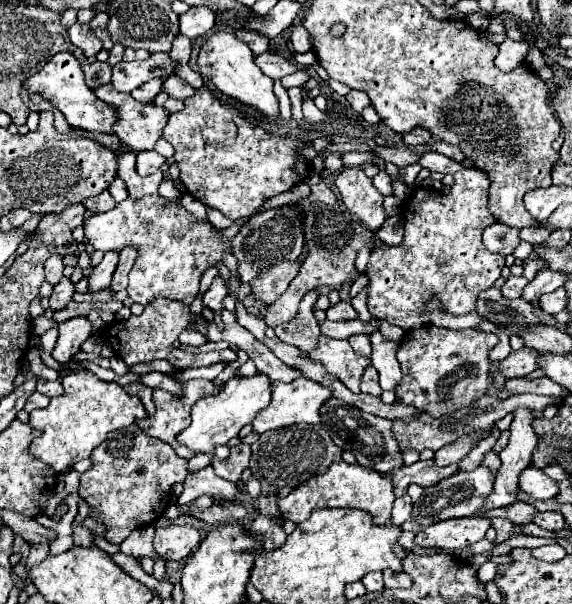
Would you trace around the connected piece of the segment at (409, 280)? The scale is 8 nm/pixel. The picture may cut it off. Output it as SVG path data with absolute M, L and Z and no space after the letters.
M464 168L464 170L456 172L456 174L454 174L454 186L452 186L452 190L450 190L448 194L442 194L442 192L430 190L430 188L416 188L416 190L412 192L408 204L404 206L404 214L402 214L402 220L404 220L404 240L402 240L398 246L392 246L392 248L386 246L386 248L380 248L380 250L376 250L376 252L370 254L370 262L368 262L366 272L364 272L364 274L370 278L370 284L368 284L368 310L370 310L370 314L376 314L376 318L386 318L388 322L392 322L392 324L396 324L396 326L400 326L400 328L404 328L404 330L410 330L410 328L422 326L422 320L418 320L418 314L422 312L424 302L426 302L432 294L438 294L440 300L442 300L444 310L448 310L448 312L454 314L454 316L456 316L456 314L468 314L468 312L472 312L472 310L476 308L476 298L478 298L478 294L480 294L482 290L490 288L490 286L500 278L500 272L502 272L502 268L504 268L504 256L502 256L502 254L492 254L492 252L488 252L488 250L484 248L484 244L482 244L482 230L484 230L486 226L490 226L490 224L496 222L496 218L492 218L492 214L490 214L490 210L488 210L488 206L486 206L486 202L488 202L488 196L486 196L486 194L488 194L488 178L486 178L486 174L484 174L482 170L478 170L478 168Z

